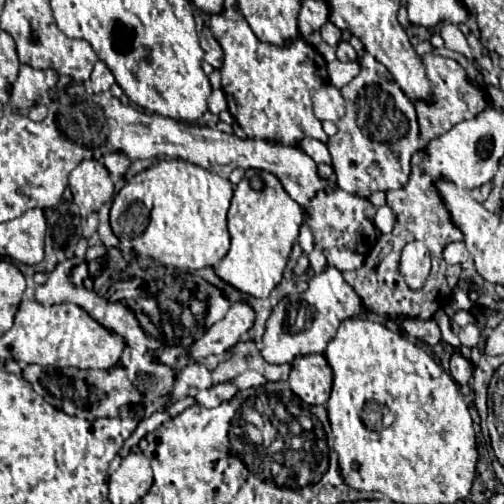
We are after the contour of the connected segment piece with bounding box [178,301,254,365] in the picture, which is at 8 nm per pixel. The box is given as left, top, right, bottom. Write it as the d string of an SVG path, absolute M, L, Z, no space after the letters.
M246 301L232 303L226 317L214 323L196 343L188 357L180 357L178 365L186 365L190 361L200 361L206 355L222 355L230 347L234 347L240 339L248 339L250 327L254 321L254 313Z

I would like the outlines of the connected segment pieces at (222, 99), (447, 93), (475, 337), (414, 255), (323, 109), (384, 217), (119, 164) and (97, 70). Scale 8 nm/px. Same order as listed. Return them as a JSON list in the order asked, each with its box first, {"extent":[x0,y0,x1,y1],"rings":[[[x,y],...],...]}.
[{"extent":[208,91,226,115],"rings":[[[212,91],[210,99],[208,99],[208,111],[218,115],[224,109],[226,109],[226,95],[222,91]]]},{"extent":[414,55,490,141],"rings":[[[428,55],[422,59],[424,73],[430,81],[430,93],[424,99],[414,101],[416,105],[416,115],[418,115],[418,125],[420,125],[420,135],[422,139],[426,137],[428,141],[434,137],[434,133],[444,133],[452,125],[476,117],[480,111],[490,107],[490,101],[486,99],[484,93],[476,85],[470,83],[466,77],[466,71],[462,65],[450,57],[440,57],[440,55]]]},{"extent":[460,323,480,349],"rings":[[[474,323],[468,325],[466,331],[460,333],[460,343],[462,343],[464,347],[468,347],[468,349],[472,349],[478,341],[480,341],[480,331],[478,331],[478,327],[476,327]]]},{"extent":[400,241,430,289],"rings":[[[412,241],[404,245],[400,257],[400,275],[410,289],[420,289],[430,273],[430,255],[424,243]]]},{"extent":[314,85,346,121],"rings":[[[324,85],[314,93],[314,115],[320,121],[340,121],[346,115],[344,97],[336,87]]]},{"extent":[374,205,396,233],"rings":[[[384,205],[384,207],[378,207],[376,209],[376,215],[374,215],[374,225],[378,227],[380,233],[390,233],[396,225],[396,215]]]},{"extent":[102,151,132,175],"rings":[[[110,151],[102,157],[102,165],[106,167],[106,171],[110,175],[126,175],[132,161],[124,155],[124,153],[116,153],[116,151]]]},{"extent":[90,61,114,93],"rings":[[[98,61],[98,63],[94,65],[90,83],[92,83],[92,89],[94,89],[96,93],[104,93],[104,91],[108,91],[108,89],[114,85],[114,77],[108,73],[108,69],[104,67],[102,61]]]}]

